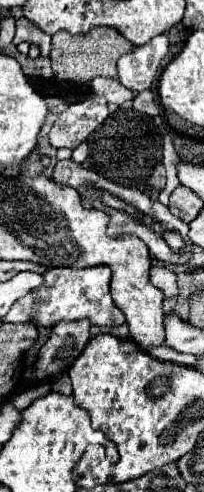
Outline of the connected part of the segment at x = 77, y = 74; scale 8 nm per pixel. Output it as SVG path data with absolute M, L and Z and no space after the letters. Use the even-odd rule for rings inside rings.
M92 27L86 35L70 35L68 31L58 31L52 35L52 69L58 79L74 83L90 83L94 77L116 77L116 61L120 55L132 51L132 43L114 27Z

